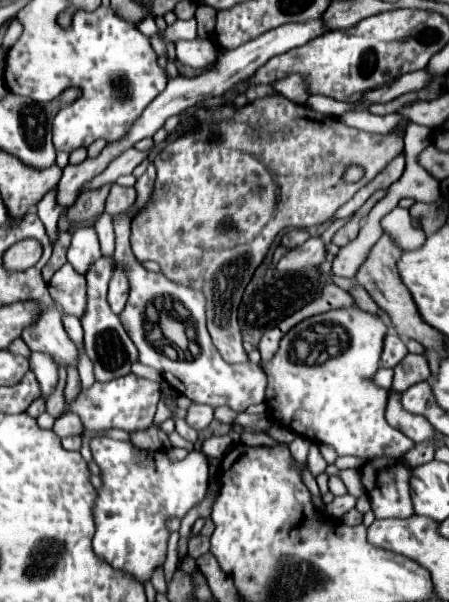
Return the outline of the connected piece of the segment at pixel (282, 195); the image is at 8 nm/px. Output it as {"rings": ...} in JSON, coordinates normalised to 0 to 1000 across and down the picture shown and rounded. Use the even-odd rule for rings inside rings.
{"rings":[[[597,159],[597,163],[579,163],[570,169],[557,169],[552,176],[535,179],[521,186],[517,199],[499,199],[499,203],[450,203],[437,216],[396,226],[379,236],[370,236],[370,243],[347,256],[347,282],[352,282],[352,296],[347,296],[347,309],[343,309],[343,332],[339,339],[294,369],[294,392],[290,392],[290,405],[294,405],[294,419],[307,432],[343,432],[356,439],[361,455],[392,472],[405,475],[423,475],[445,482],[459,492],[459,535],[463,535],[463,551],[472,558],[477,575],[486,578],[490,591],[521,605],[521,601],[548,601],[548,585],[539,578],[539,555],[535,555],[535,542],[530,542],[530,528],[526,528],[526,512],[539,498],[539,485],[548,478],[548,472],[557,468],[566,449],[584,439],[597,412],[606,409],[615,389],[628,379],[690,379],[699,372],[717,372],[726,365],[735,365],[744,359],[744,352],[753,349],[753,342],[762,342],[771,332],[780,332],[806,309],[815,309],[837,289],[846,289],[886,256],[895,256],[900,249],[900,223],[824,223],[824,219],[806,219],[793,213],[775,213],[762,203],[753,203],[739,193],[722,193],[699,186],[686,176],[664,176],[655,169],[646,169],[633,159]],[[780,272],[802,272],[815,279],[815,289],[802,302],[775,306],[762,299],[757,289],[766,289],[771,276]]]}

